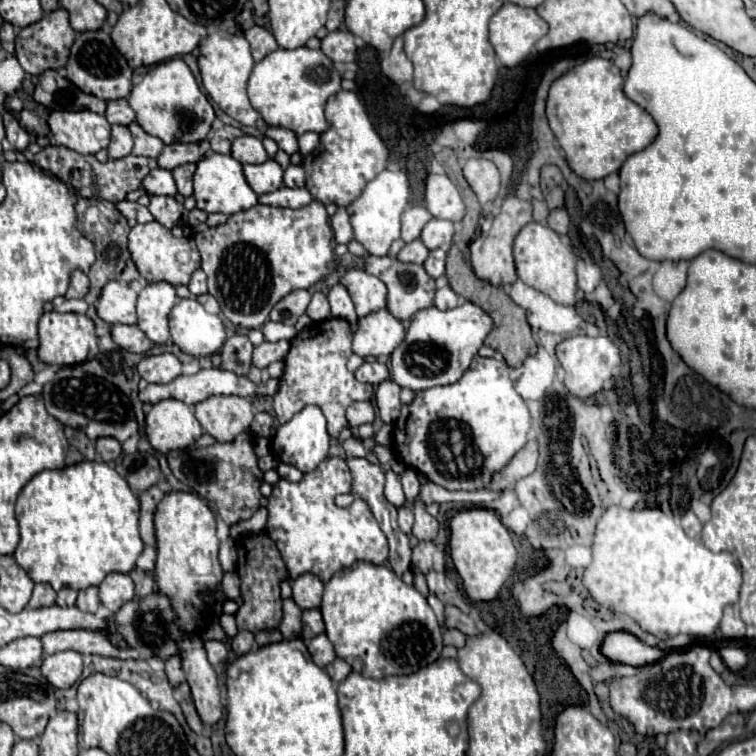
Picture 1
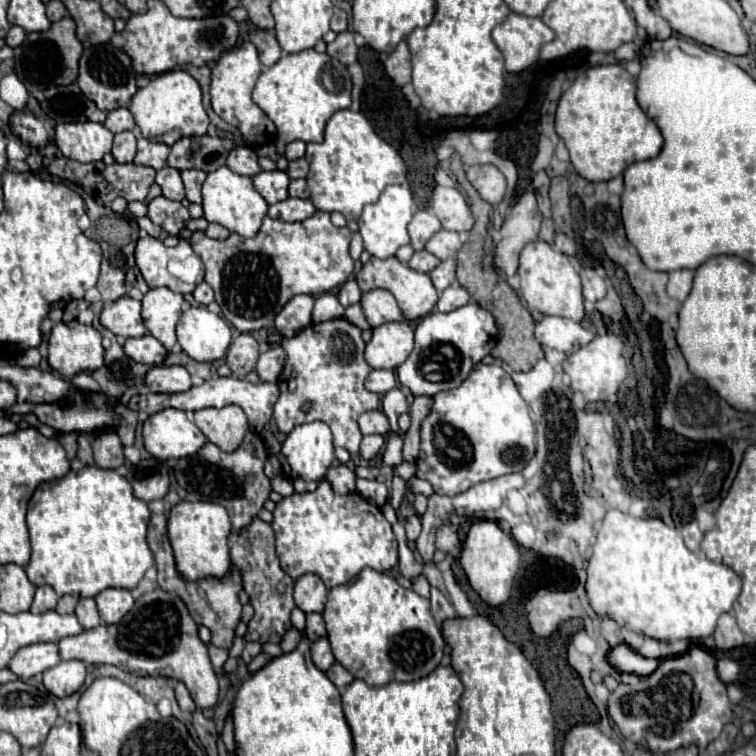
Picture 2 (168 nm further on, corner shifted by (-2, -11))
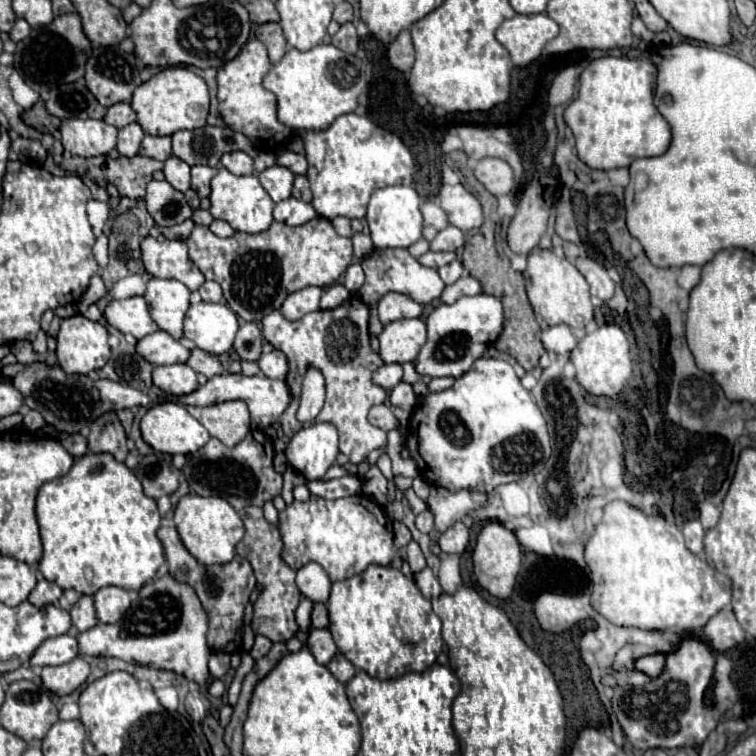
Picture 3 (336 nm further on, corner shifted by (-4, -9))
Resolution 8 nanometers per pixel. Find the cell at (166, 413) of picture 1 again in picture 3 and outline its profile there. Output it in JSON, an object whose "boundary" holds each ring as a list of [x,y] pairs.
{"boundary":[[[177,403],[153,405],[141,419],[141,433],[143,433],[143,441],[149,443],[155,451],[169,453],[169,455],[197,453],[211,439],[209,431],[195,417],[191,417],[183,405]]]}

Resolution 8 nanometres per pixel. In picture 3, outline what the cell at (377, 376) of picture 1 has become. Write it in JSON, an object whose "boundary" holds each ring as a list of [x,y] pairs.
{"boundary":[[[391,363],[391,365],[379,367],[373,373],[373,383],[383,387],[385,391],[391,391],[397,383],[401,383],[401,377],[403,377],[403,369],[397,363]]]}

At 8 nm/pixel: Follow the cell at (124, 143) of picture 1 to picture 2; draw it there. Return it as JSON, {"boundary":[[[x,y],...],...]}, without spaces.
{"boundary":[[[131,131],[117,133],[111,153],[113,153],[117,163],[131,163],[135,153],[137,153],[137,139],[135,139],[135,135]]]}

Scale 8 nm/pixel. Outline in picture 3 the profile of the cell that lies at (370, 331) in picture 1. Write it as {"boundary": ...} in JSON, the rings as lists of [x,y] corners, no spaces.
{"boundary":[[[399,319],[383,327],[379,335],[379,357],[383,363],[409,363],[425,343],[425,323],[421,319]]]}

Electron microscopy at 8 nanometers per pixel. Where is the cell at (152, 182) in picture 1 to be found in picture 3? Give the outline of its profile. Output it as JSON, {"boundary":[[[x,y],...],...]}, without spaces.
{"boundary":[[[169,157],[169,159],[165,161],[165,167],[163,167],[165,181],[167,181],[173,189],[177,189],[177,191],[185,193],[185,191],[191,187],[189,169],[191,169],[191,167],[189,167],[187,163],[179,161],[177,157]]]}

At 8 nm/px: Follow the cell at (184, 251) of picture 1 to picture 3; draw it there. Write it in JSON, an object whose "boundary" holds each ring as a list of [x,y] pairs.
{"boundary":[[[149,235],[141,243],[141,259],[149,275],[161,279],[177,279],[189,291],[197,291],[205,281],[203,273],[189,259],[187,245],[181,239],[157,241]]]}

